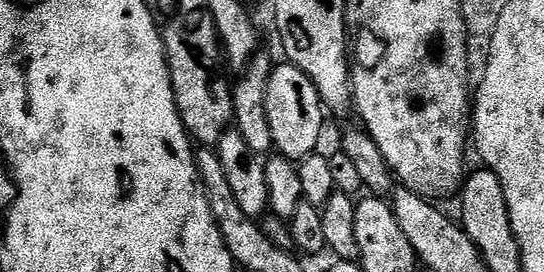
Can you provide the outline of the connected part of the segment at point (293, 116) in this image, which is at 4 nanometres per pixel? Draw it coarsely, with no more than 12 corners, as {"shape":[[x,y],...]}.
{"shape":[[276,64],[265,91],[274,148],[298,163],[320,148],[313,79]]}

